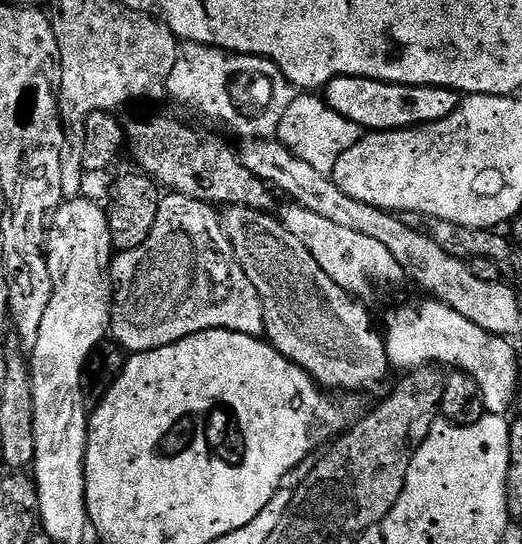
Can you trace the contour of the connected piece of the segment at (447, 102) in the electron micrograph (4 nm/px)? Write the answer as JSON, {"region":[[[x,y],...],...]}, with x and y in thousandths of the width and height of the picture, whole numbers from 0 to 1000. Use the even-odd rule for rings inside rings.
{"region":[[[638,142],[621,158],[621,184],[659,219],[693,232],[701,241],[791,237],[797,230],[824,230],[851,219],[881,184],[868,164],[833,156],[761,156],[749,149],[722,149],[703,142]]]}

